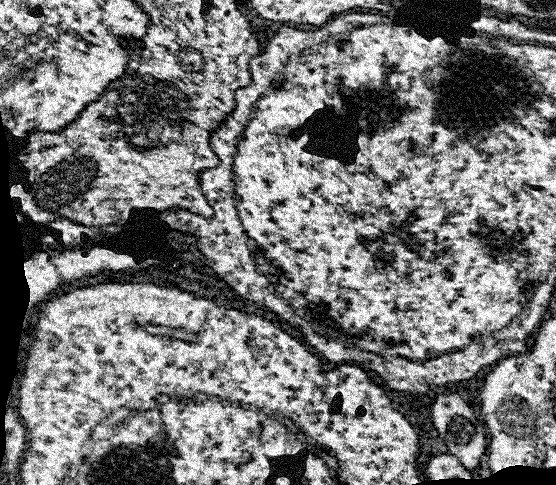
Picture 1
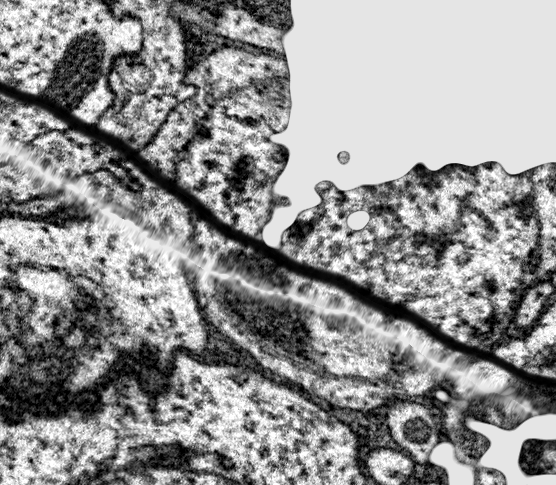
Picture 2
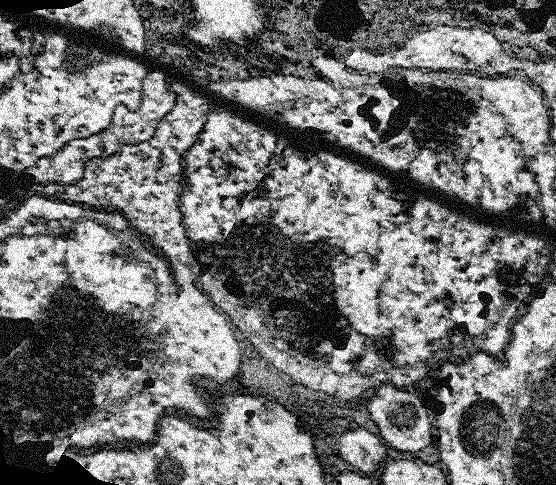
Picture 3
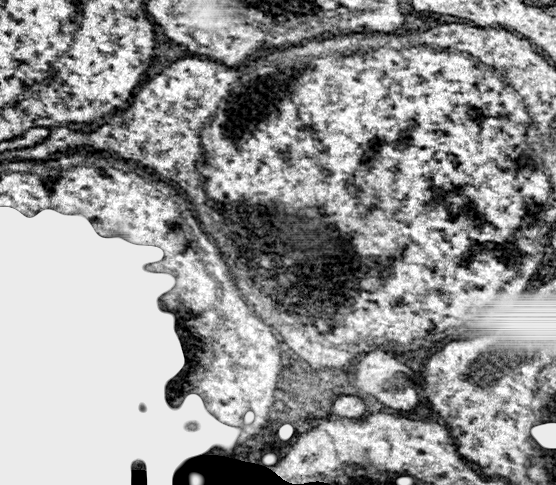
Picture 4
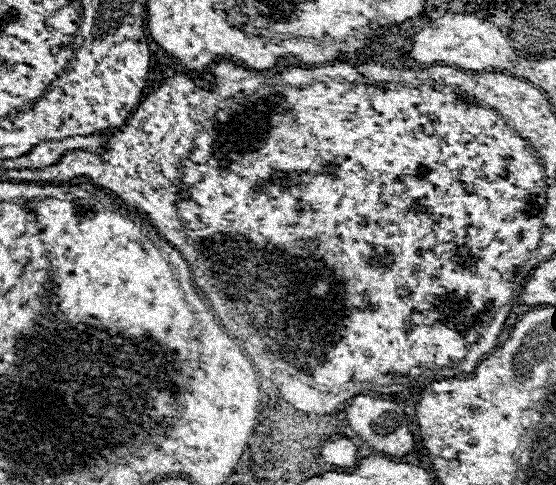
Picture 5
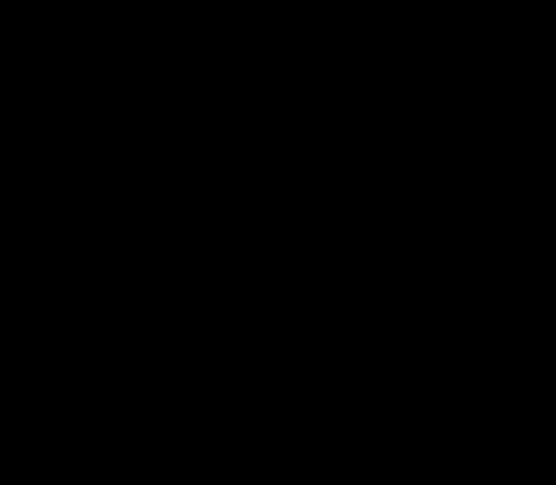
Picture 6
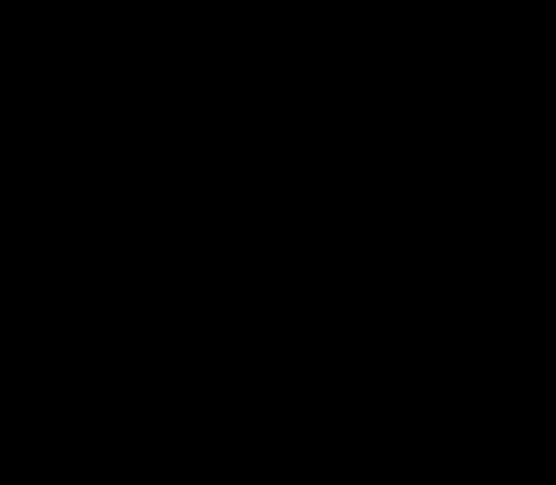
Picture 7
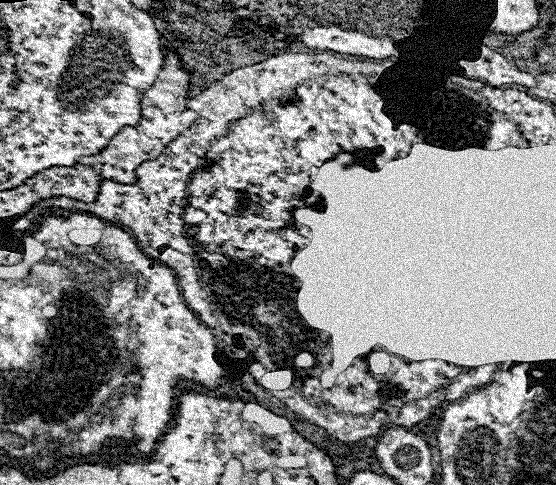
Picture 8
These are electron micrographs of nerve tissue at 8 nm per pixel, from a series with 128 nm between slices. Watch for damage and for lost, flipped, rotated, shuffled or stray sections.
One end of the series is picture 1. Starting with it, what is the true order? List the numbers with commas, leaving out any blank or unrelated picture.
1, 2, 8, 3, 5, 4

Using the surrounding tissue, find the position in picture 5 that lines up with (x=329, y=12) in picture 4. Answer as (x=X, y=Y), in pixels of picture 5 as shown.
(x=328, y=51)

